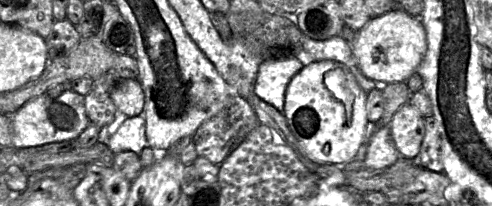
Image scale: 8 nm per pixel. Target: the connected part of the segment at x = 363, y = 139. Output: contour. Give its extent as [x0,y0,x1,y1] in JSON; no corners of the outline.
[283,60,369,166]

